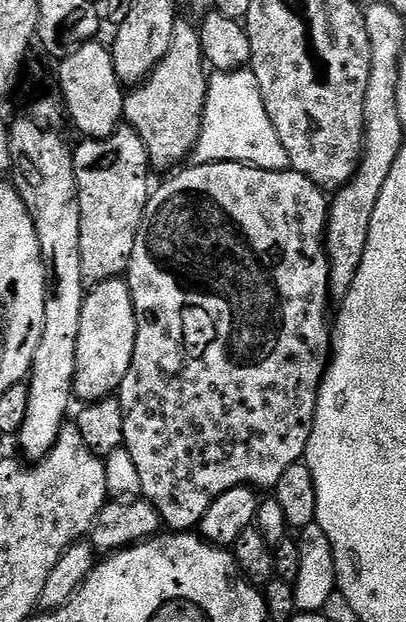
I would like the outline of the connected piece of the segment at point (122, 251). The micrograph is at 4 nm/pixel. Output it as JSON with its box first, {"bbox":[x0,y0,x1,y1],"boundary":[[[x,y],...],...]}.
{"bbox":[73,126,150,286],"boundary":[[[129,126],[119,127],[117,132],[103,140],[83,139],[82,145],[73,149],[74,173],[78,179],[78,205],[80,206],[80,270],[86,286],[101,284],[103,280],[121,277],[130,265],[132,246],[136,242],[142,212],[149,200],[150,161],[147,150],[138,141],[138,135]]]}

